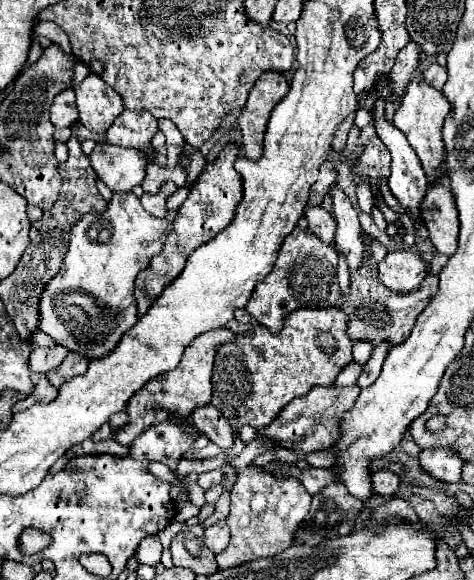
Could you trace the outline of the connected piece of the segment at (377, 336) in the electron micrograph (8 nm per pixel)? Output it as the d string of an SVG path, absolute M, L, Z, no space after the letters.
M364 231L360 235L360 239L364 245L364 265L360 265L360 269L356 269L356 273L350 275L350 291L342 295L342 305L340 305L340 309L348 315L346 333L352 341L370 341L372 347L376 347L380 343L388 343L390 347L400 345L402 341L408 339L408 333L412 331L412 327L416 323L416 315L428 305L430 297L436 295L438 277L430 273L416 291L406 293L406 295L394 293L378 281L378 261L382 261L386 257L386 253L388 253L386 247Z

